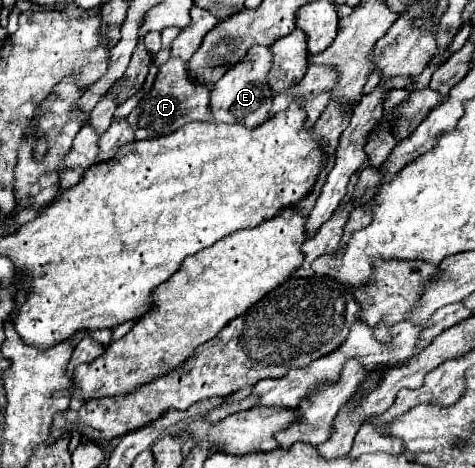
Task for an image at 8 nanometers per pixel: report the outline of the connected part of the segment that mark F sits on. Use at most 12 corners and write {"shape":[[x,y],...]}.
{"shape":[[186,63],[160,65],[154,89],[128,115],[136,139],[212,121],[210,89]]}

